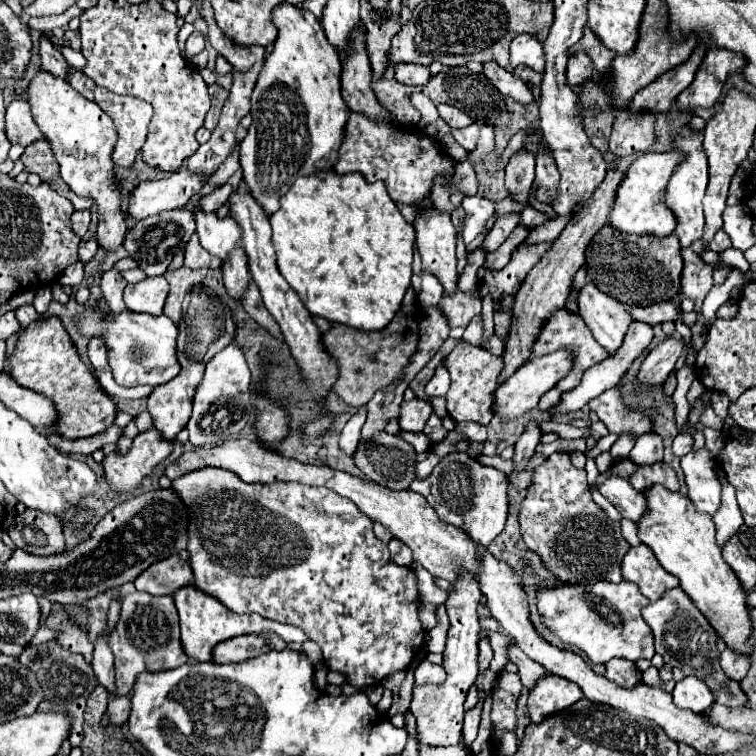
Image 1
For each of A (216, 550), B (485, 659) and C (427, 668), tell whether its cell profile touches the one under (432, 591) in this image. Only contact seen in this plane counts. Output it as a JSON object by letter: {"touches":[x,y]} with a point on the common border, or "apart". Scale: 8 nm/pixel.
{"A":{"touches":[416,583]},"B":"apart","C":"apart"}

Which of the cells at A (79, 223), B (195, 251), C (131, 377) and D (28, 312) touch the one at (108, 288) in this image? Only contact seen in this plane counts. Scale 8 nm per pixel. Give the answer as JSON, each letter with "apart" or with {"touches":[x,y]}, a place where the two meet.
{"A":"apart","B":"apart","C":{"touches":[118,315]},"D":"apart"}

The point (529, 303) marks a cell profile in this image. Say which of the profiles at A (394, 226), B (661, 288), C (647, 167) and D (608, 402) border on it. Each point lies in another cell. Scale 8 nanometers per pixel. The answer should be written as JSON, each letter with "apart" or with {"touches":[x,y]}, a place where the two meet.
{"A":"apart","B":{"touches":[589,242]},"C":{"touches":[614,197]},"D":"apart"}

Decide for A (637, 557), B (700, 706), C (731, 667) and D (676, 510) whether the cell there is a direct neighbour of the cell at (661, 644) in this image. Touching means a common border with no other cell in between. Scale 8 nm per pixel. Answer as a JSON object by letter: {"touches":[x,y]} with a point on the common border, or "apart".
{"A":{"touches":[665,592]},"B":{"touches":[705,683]},"C":{"touches":[726,673]},"D":{"touches":[709,621]}}

